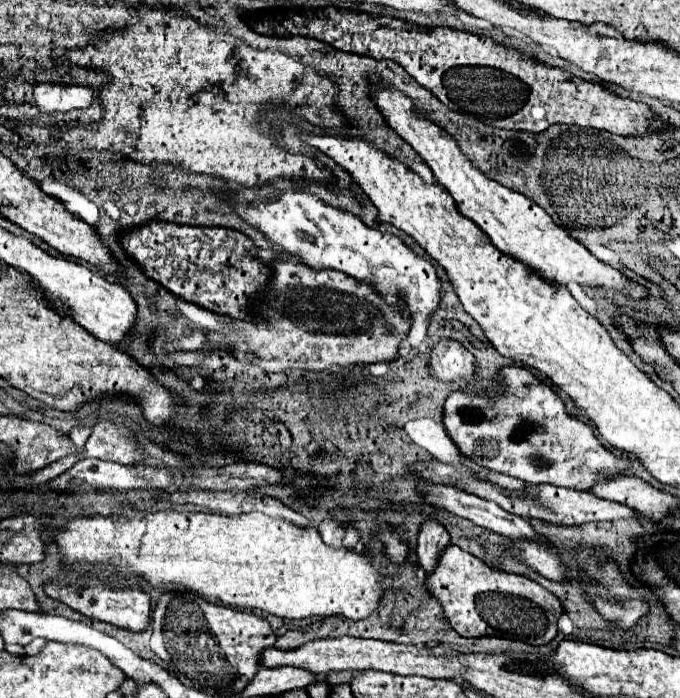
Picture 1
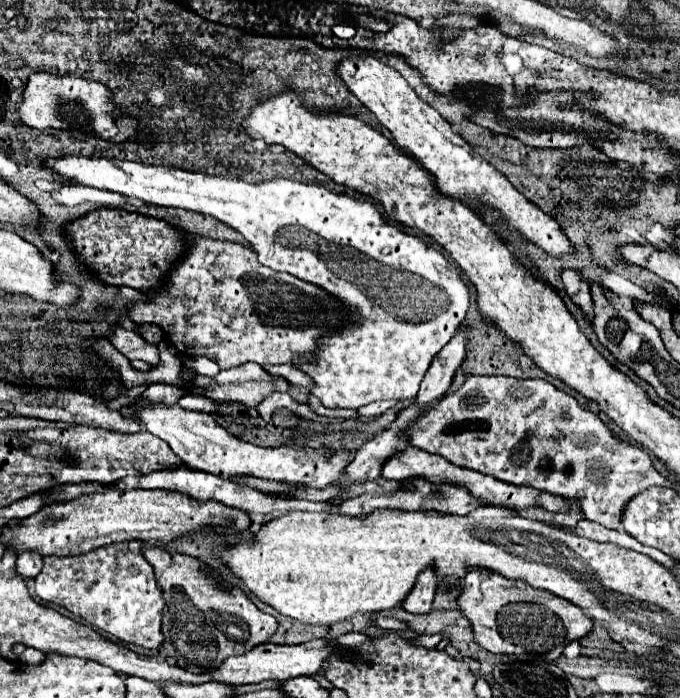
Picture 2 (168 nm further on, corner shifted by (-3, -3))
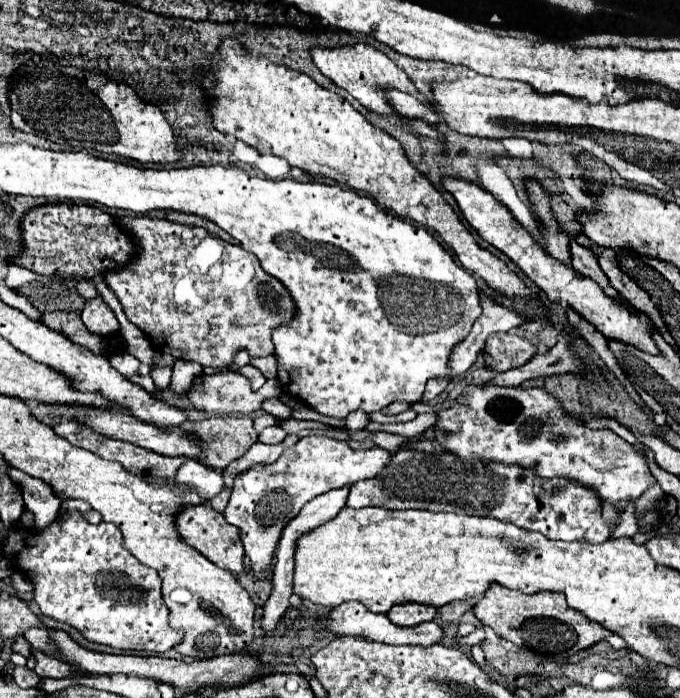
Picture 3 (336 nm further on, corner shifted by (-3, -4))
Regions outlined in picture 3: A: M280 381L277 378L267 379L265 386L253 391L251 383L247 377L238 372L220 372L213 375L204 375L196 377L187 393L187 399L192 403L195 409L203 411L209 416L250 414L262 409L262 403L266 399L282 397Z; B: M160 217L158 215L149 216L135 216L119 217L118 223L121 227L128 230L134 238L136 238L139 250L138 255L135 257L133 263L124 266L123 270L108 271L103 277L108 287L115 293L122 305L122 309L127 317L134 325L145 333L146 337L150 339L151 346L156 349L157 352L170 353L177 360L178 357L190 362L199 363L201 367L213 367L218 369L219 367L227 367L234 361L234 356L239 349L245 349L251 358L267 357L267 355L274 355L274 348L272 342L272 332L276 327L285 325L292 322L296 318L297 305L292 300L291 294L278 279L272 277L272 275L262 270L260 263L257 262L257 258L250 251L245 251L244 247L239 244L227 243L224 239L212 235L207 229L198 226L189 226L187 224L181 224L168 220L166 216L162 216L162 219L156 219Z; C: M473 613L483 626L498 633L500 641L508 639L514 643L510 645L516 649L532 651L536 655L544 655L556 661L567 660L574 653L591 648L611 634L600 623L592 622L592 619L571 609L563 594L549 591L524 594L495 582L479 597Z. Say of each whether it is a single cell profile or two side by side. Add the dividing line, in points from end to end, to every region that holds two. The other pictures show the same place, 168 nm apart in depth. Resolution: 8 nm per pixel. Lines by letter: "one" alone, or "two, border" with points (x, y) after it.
A: one
B: one
C: one

